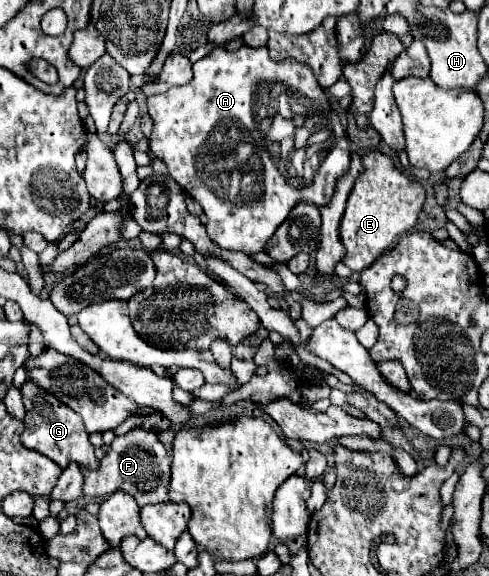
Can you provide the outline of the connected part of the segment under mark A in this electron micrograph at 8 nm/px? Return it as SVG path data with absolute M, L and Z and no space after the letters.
M243 45L241 49L236 51L228 51L224 47L215 48L209 55L205 55L199 61L193 63L193 79L187 85L171 87L167 93L149 97L149 115L153 119L153 133L151 133L149 149L167 165L169 175L203 207L203 211L209 219L207 225L205 225L209 237L221 249L235 249L235 251L243 251L247 255L257 253L257 251L265 251L267 239L287 219L289 211L299 201L313 203L317 207L327 205L331 201L333 193L335 193L337 179L347 173L349 161L351 161L349 139L345 139L343 125L341 125L337 113L333 111L333 107L329 105L325 91L319 89L319 85L315 85L315 75L311 73L311 69L307 69L307 65L299 65L297 61L281 61L281 63L271 61L267 47L255 49L255 47Z

